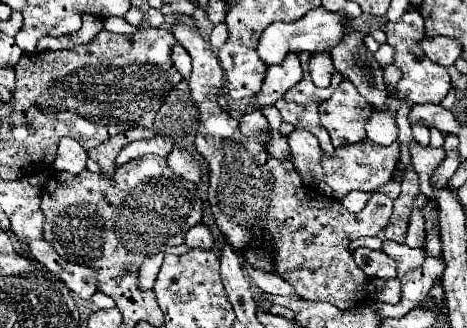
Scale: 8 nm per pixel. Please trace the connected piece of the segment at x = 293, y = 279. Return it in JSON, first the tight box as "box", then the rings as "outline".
{"box":[171,22,393,310],"outline":[[[173,22],[171,30],[173,30],[177,42],[189,52],[189,56],[193,60],[189,90],[191,90],[193,102],[199,108],[199,128],[197,128],[197,138],[195,138],[195,150],[197,150],[201,162],[205,162],[209,168],[211,212],[215,216],[219,230],[223,232],[223,236],[231,244],[231,248],[235,252],[245,252],[255,238],[261,238],[269,246],[273,246],[275,272],[283,280],[287,280],[301,298],[331,302],[339,310],[349,310],[349,308],[365,305],[369,299],[367,276],[355,264],[355,260],[349,252],[349,242],[359,236],[377,236],[389,224],[393,200],[381,192],[373,192],[371,198],[367,200],[365,208],[355,214],[355,212],[345,210],[339,200],[333,200],[331,196],[325,196],[319,190],[305,188],[297,168],[293,166],[293,156],[279,160],[279,158],[273,158],[271,154],[267,154],[261,140],[241,136],[237,132],[237,120],[231,118],[229,112],[217,104],[217,96],[225,84],[225,72],[223,72],[221,62],[215,56],[211,44],[205,42],[201,38],[201,34],[197,34],[195,30],[185,28],[185,24]]]}

